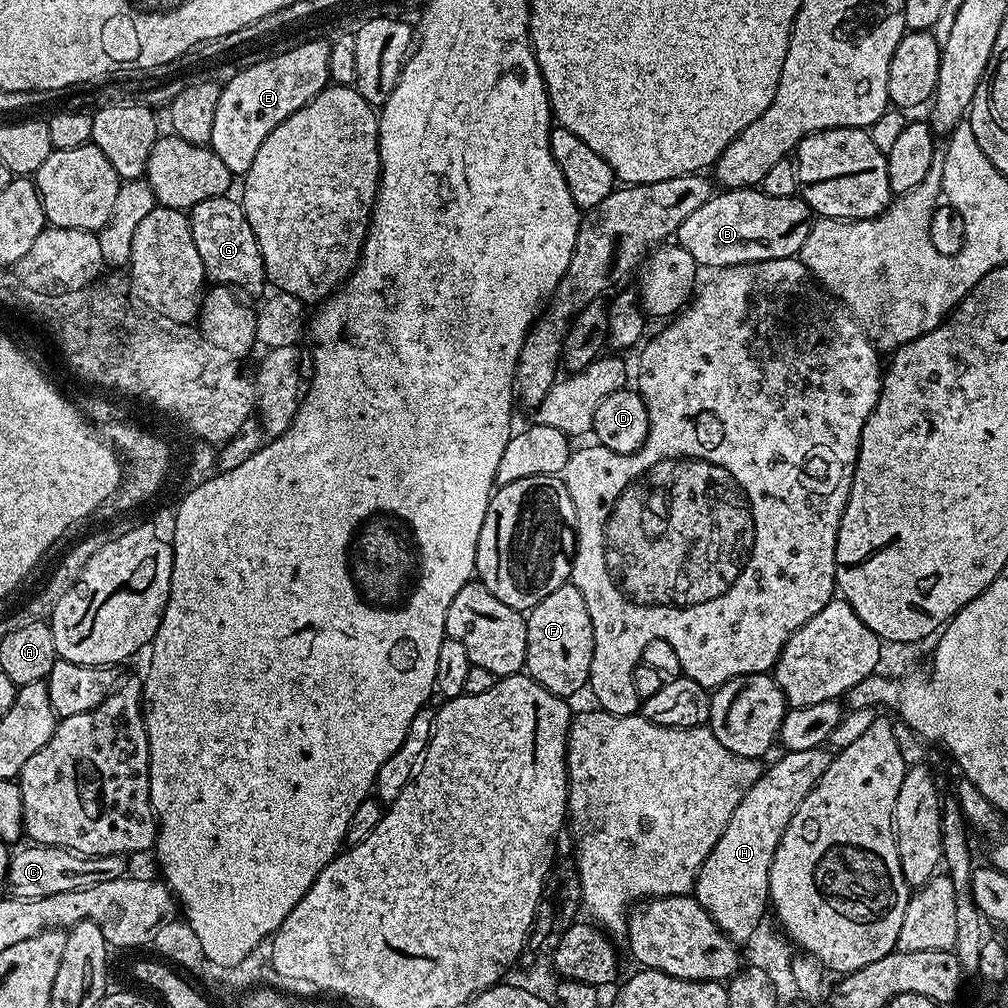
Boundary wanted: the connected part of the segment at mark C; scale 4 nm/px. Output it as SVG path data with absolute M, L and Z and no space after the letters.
M45 844L24 847L17 847L8 858L6 887L11 895L18 898L46 898L50 894L62 894L66 890L82 890L98 882L110 882L126 872L126 860L122 856L81 856L68 848L55 848Z

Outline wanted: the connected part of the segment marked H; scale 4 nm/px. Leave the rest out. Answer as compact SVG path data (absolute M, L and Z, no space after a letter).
M824 746L780 754L772 765L765 767L754 786L743 789L736 809L730 814L730 822L726 822L726 830L722 830L722 838L718 838L714 850L702 862L696 875L696 901L732 941L745 942L753 929L766 919L764 911L770 908L768 883L782 834L786 834L786 826L790 826L806 794L826 774L832 757L833 753Z

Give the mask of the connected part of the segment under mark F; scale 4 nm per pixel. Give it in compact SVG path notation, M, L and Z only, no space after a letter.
M563 584L554 594L546 594L538 606L531 608L526 619L524 668L527 675L555 696L572 698L575 692L585 691L594 654L594 630L590 626L586 601L575 584Z

